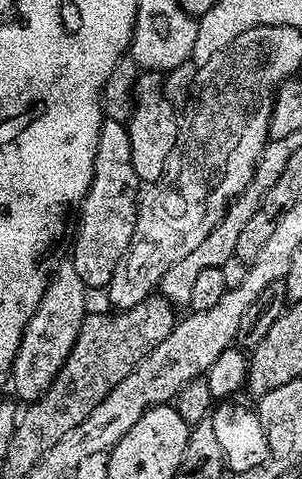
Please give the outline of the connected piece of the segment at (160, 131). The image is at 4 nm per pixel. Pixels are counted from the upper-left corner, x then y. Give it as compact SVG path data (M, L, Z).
M142 71L134 82L134 110L126 125L126 130L132 143L132 167L136 170L139 182L153 183L164 175L168 159L178 142L180 121L179 110L172 103L168 103L168 95L164 95L161 73Z

